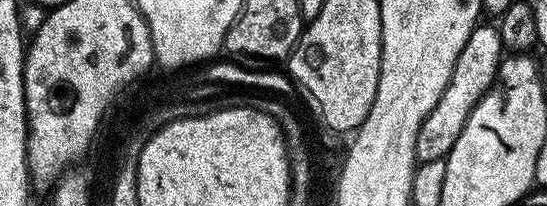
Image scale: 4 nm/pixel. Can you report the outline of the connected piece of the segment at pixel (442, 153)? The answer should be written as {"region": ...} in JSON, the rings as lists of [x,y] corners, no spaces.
{"region":[[[477,23],[470,38],[466,38],[466,46],[462,46],[462,54],[458,54],[458,62],[454,62],[454,74],[450,74],[450,82],[446,90],[442,90],[442,98],[438,98],[438,106],[430,110],[426,122],[422,122],[422,130],[418,130],[416,158],[421,164],[444,160],[447,157],[458,134],[462,134],[462,126],[466,126],[470,110],[474,110],[474,106],[486,94],[488,87],[496,81],[505,49],[500,41],[497,25],[484,23]]]}

